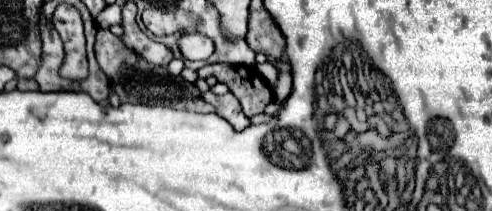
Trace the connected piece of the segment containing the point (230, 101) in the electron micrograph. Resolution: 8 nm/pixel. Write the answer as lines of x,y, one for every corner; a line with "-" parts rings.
202,93
202,99
208,101
210,105
216,107
216,113
220,117
224,117
236,131
242,131
250,125
250,119
242,113
242,107
238,103
238,99
232,93
226,95
214,95
214,93

